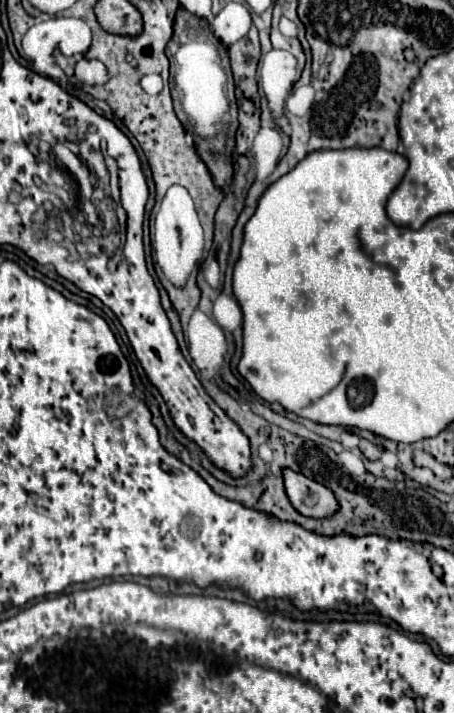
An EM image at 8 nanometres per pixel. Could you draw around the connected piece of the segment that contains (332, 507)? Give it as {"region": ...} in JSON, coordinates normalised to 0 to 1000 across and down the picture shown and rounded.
{"region":[[[623,659],[628,687],[654,718],[681,727],[725,727],[747,715],[738,693],[711,679],[645,659]]]}

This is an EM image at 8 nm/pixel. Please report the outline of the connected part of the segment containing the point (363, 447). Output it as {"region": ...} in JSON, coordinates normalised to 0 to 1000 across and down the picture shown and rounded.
{"region":[[[802,614],[791,620],[791,631],[815,645],[833,645],[839,640],[839,627]]]}

